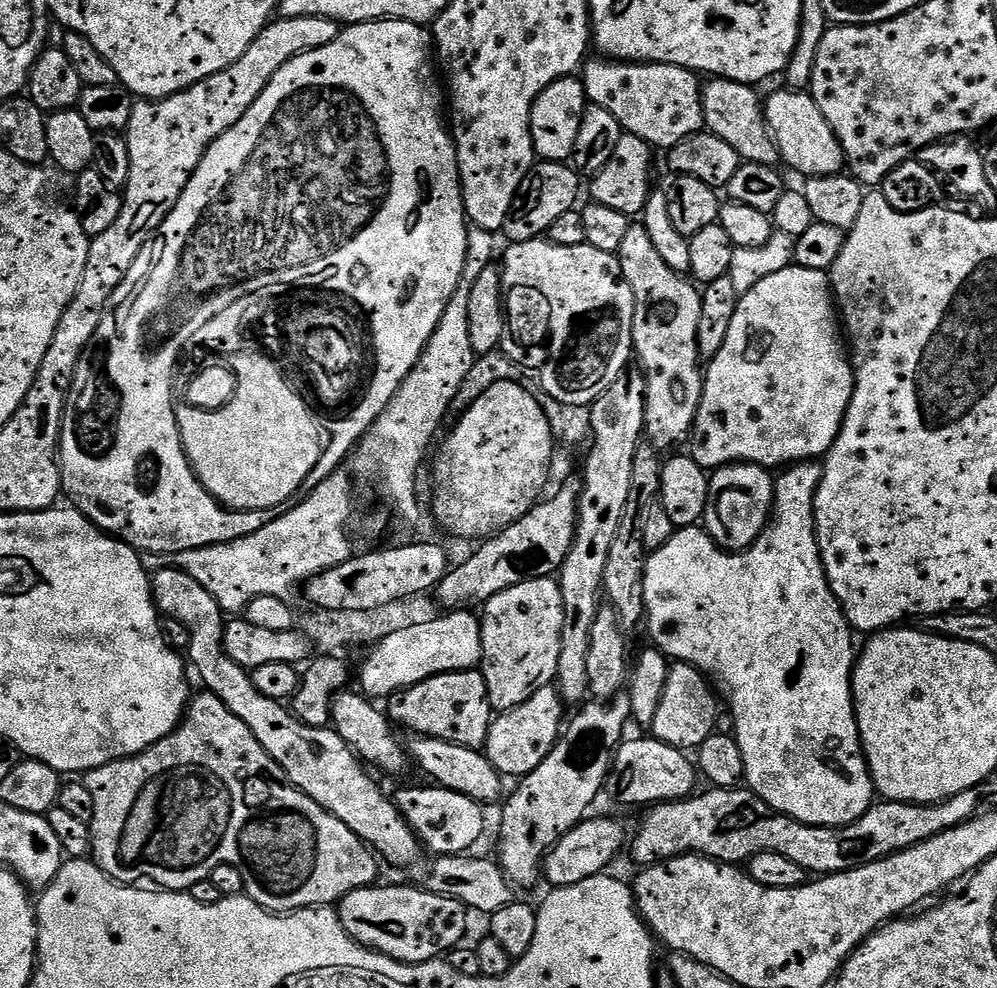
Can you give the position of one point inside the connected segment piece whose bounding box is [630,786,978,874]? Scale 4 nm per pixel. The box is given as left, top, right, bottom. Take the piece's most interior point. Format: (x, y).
(726, 824)

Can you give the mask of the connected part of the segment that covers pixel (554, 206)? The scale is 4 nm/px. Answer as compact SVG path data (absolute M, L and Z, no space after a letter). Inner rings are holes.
M540 160L533 164L522 186L518 186L518 194L510 206L510 214L506 214L506 222L502 229L505 241L521 244L527 240L541 239L550 230L550 226L554 226L557 218L562 218L562 214L577 207L580 180L582 181L581 173L567 163L558 160Z

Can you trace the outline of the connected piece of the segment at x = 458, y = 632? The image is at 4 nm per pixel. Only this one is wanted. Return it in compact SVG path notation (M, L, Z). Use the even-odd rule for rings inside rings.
M448 610L439 614L434 622L395 631L394 634L382 638L377 644L371 645L367 649L368 657L360 668L359 691L368 698L377 698L376 696L390 698L394 693L414 686L426 678L434 678L438 674L447 672L467 672L475 669L482 661L482 642L480 641L481 617L475 616L474 613L475 611L472 610Z

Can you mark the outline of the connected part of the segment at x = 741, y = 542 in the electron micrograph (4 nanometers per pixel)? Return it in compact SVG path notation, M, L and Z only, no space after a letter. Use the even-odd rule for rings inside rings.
M726 464L711 473L702 527L719 548L730 552L742 552L764 533L764 527L770 519L774 497L776 497L776 486L773 473L769 469L760 464Z

